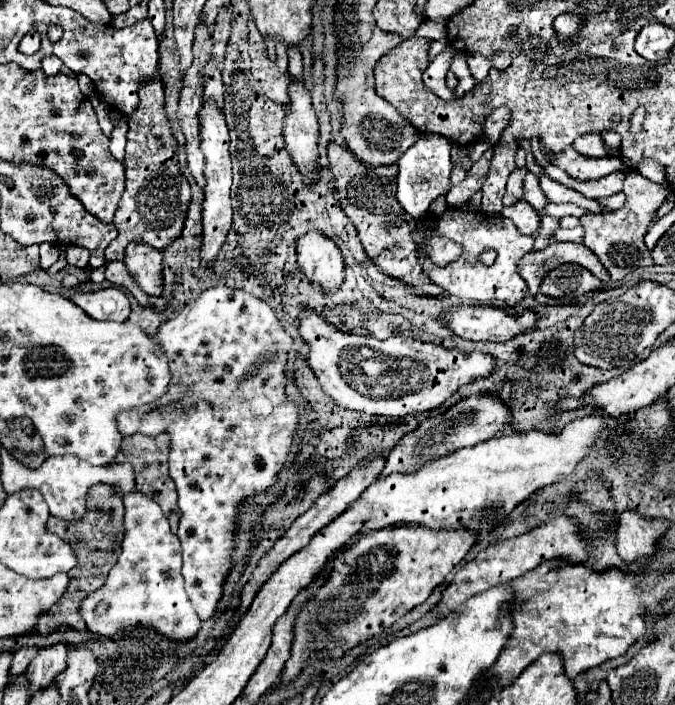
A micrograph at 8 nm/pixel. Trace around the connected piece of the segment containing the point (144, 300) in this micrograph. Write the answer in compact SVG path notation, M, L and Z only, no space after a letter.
M108 262L108 264L106 264L106 280L108 280L110 284L114 284L114 286L126 288L126 290L138 300L138 304L144 306L144 308L152 306L154 310L164 310L166 304L168 304L164 298L152 298L152 296L148 296L146 292L142 292L142 290L136 286L136 282L134 282L134 278L130 276L130 272L126 270L124 262Z

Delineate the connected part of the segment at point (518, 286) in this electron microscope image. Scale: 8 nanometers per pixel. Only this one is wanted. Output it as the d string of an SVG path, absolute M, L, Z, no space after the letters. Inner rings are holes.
M448 208L442 216L438 216L438 218L428 216L428 220L436 226L436 230L440 234L444 234L446 238L454 240L456 244L460 244L464 248L464 254L460 256L460 260L452 262L446 268L440 268L440 266L432 264L430 258L426 258L422 254L422 244L418 244L422 268L434 284L438 284L440 288L444 288L448 294L452 294L456 298L474 300L480 304L492 302L492 300L502 300L508 306L516 306L520 300L526 298L528 286L522 280L522 276L518 274L518 262L524 254L534 248L534 236L520 234L518 228L514 226L514 222L510 218L500 216L500 214L488 216L482 212L474 214L474 212L466 212L466 210L458 210L458 208ZM482 250L494 250L498 254L496 262L492 266L484 266L480 262Z

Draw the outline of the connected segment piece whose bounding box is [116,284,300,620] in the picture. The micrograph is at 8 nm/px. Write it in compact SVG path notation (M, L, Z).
M218 284L214 288L204 290L200 296L196 296L192 302L186 304L186 308L172 320L168 320L166 324L160 326L158 330L158 340L160 346L164 348L168 362L170 362L170 372L172 372L172 382L168 386L168 392L156 400L154 404L142 406L138 410L130 410L130 412L122 412L118 414L116 422L118 422L118 432L122 434L134 434L134 432L142 432L148 436L158 436L160 432L168 432L172 438L172 446L170 446L170 476L176 482L176 490L178 490L178 508L180 508L180 528L178 528L178 538L182 544L182 556L184 556L184 566L182 566L182 576L186 580L186 592L198 612L200 618L204 620L212 620L218 612L218 602L222 598L222 586L230 574L230 570L236 566L234 562L234 550L236 550L236 530L238 530L238 508L248 500L254 498L258 494L266 494L266 490L270 490L276 480L280 470L286 464L288 452L292 448L292 440L298 432L298 408L292 400L286 400L284 394L284 386L286 386L286 360L288 360L288 352L292 346L292 336L284 332L280 320L276 318L274 310L270 308L270 304L266 304L264 300L244 292L244 290L232 290L224 284Z

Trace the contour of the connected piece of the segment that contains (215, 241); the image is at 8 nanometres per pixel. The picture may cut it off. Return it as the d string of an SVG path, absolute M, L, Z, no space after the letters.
M204 102L200 110L200 148L206 156L206 188L204 188L204 208L202 208L202 222L204 222L204 246L202 246L202 260L208 264L216 258L218 250L222 248L226 234L232 226L232 204L230 204L230 184L232 184L232 166L230 166L230 152L228 152L228 128L224 120L222 108L214 106L214 102Z

